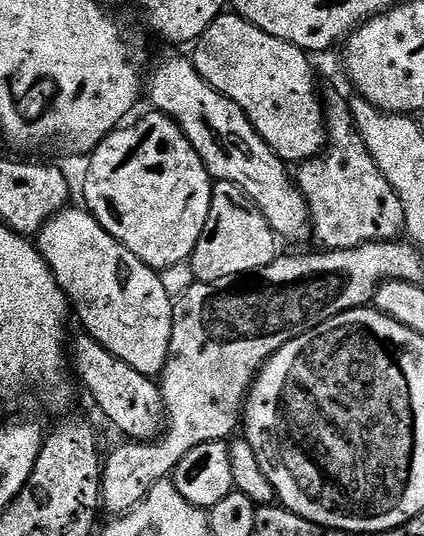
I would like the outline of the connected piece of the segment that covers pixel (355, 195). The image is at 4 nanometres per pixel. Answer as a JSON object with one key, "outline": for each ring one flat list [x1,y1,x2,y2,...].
{"outline":[[325,91,322,103,326,125,326,147,319,156,303,161,297,167,300,169,294,172,294,183,308,204,311,235,317,236,324,243,321,245,328,250,346,250,363,244,401,239,406,232,404,227,406,214,402,210,402,202,388,179,382,174,382,170,378,170,378,162,374,162,370,150,366,150,366,142,362,142,362,134,356,129,352,117,349,97,344,97,340,92]]}

